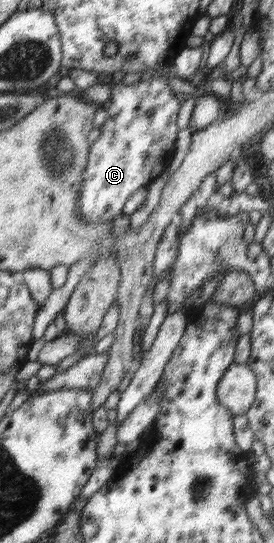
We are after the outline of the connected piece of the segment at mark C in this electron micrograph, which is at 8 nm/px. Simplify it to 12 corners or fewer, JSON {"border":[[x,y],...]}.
{"border":[[162,72],[110,86],[77,207],[110,222],[172,159],[180,101]]}

